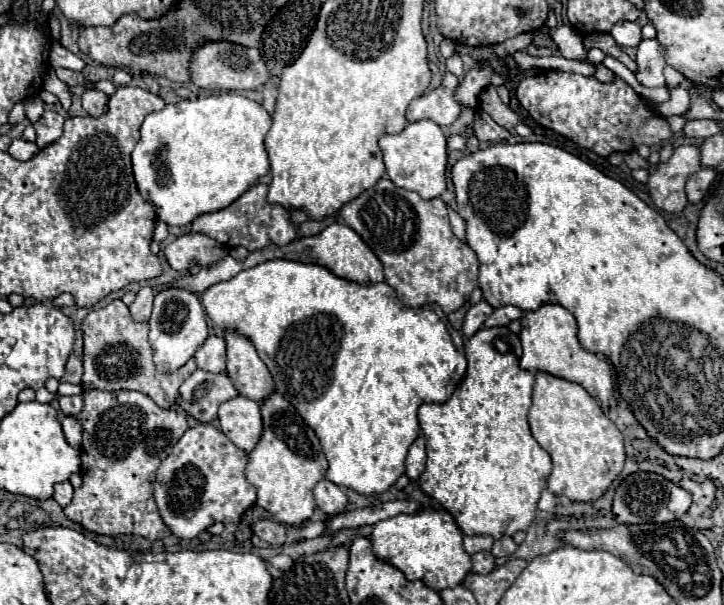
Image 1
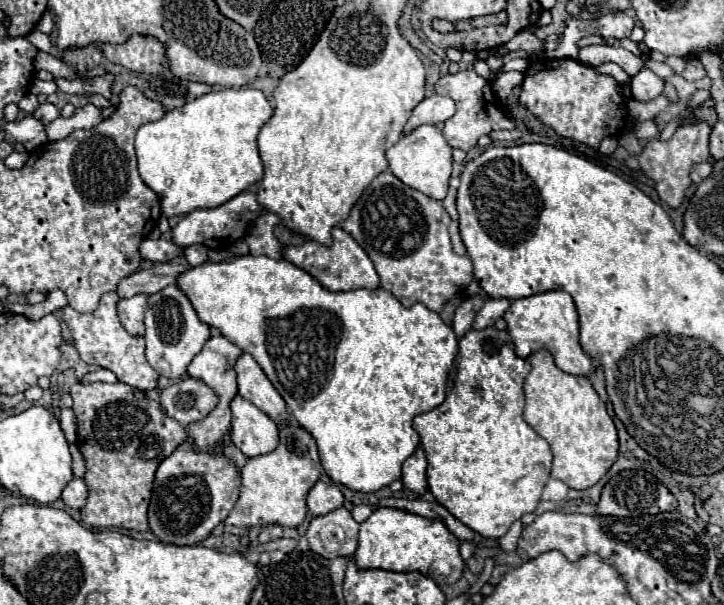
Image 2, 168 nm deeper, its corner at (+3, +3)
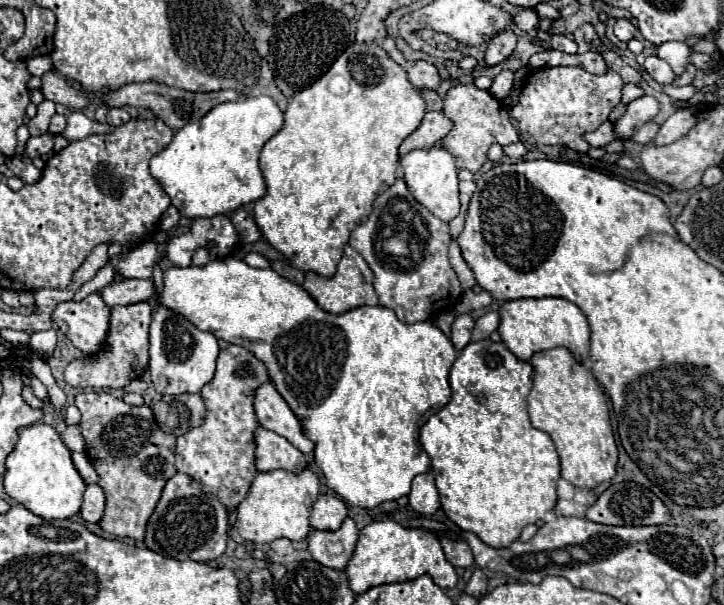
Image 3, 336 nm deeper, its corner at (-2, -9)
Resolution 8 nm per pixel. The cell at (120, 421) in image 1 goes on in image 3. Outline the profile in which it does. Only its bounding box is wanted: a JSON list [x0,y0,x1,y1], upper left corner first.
[75,392,177,540]

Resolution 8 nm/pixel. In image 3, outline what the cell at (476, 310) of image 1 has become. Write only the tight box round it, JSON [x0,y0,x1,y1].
[451,314,473,352]

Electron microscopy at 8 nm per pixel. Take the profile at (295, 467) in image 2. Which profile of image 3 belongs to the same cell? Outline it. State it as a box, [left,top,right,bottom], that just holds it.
[237,468,319,544]

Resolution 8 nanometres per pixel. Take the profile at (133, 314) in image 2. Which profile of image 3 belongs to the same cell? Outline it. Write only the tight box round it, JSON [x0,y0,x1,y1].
[65,302,151,388]

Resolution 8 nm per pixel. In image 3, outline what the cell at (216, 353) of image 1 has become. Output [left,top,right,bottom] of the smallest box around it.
[177,344,271,512]

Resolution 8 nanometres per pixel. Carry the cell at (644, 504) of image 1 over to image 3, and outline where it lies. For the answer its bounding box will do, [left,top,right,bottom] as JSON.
[585,482,671,526]

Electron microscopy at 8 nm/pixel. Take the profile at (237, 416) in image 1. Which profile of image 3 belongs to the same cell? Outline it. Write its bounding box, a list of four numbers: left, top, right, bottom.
[255,426,309,472]

